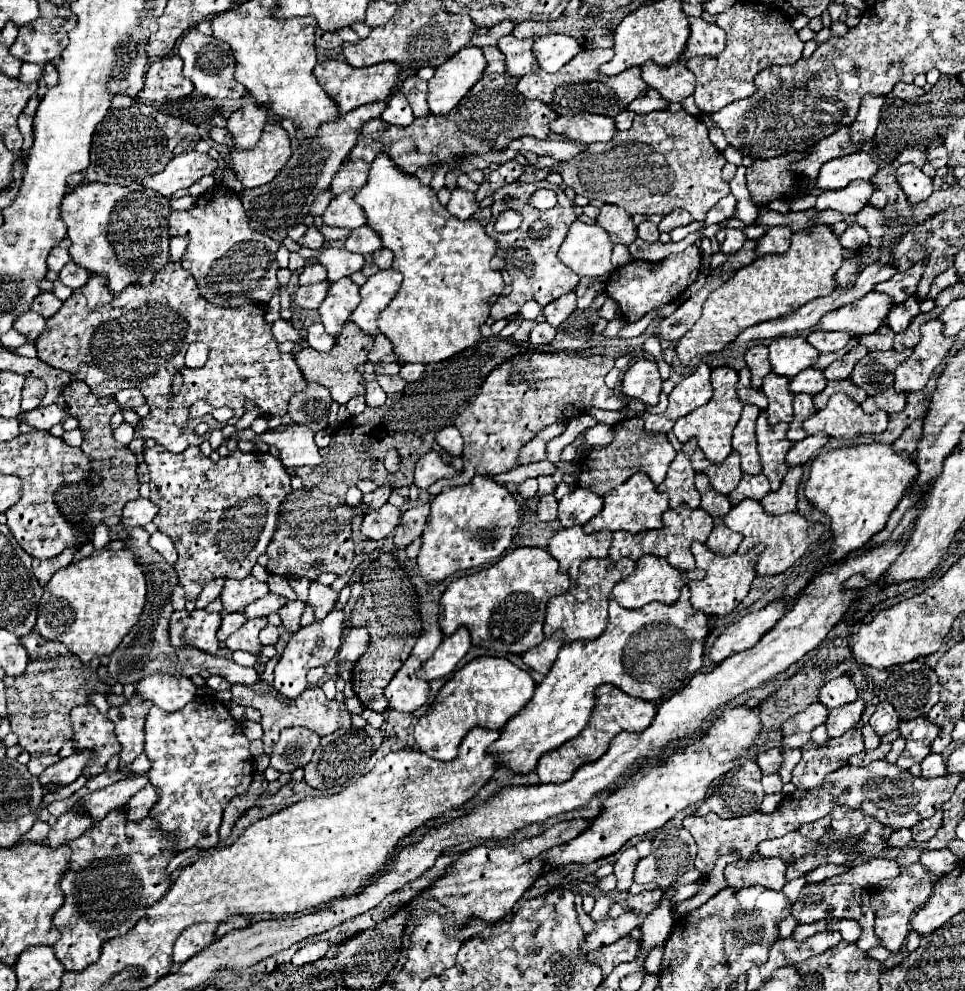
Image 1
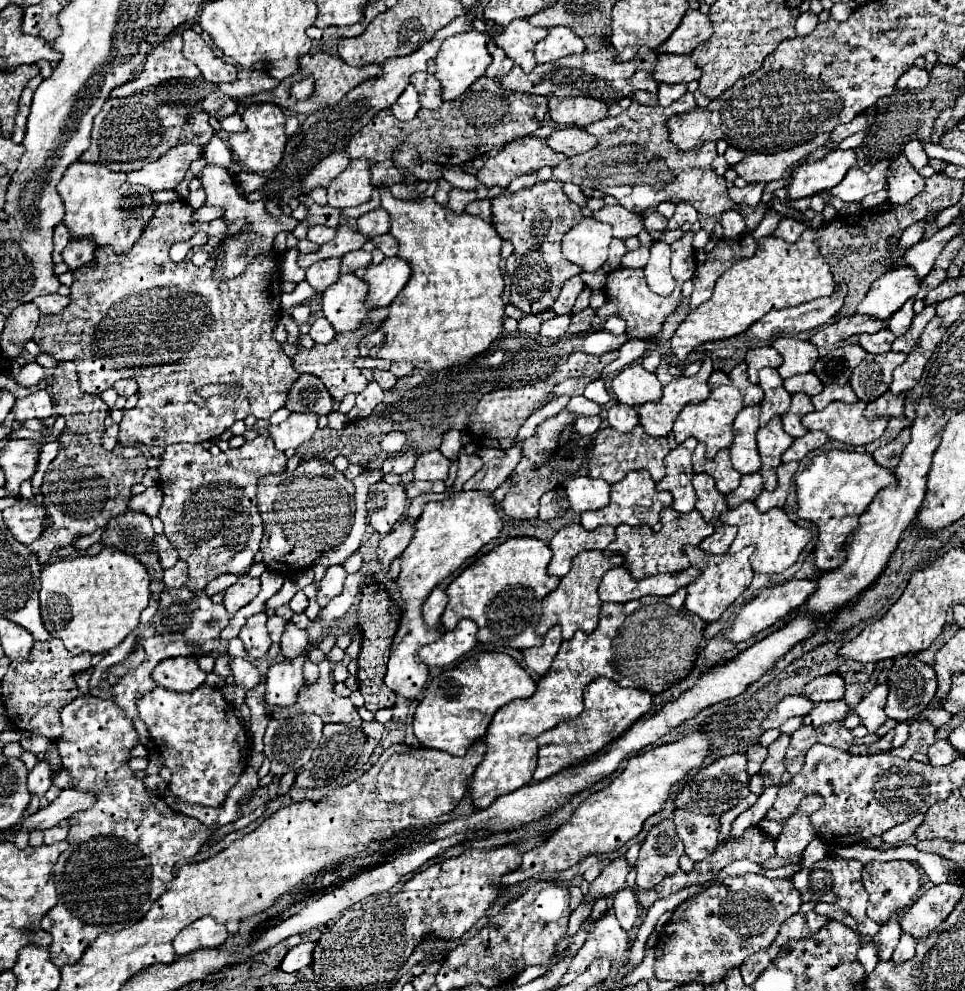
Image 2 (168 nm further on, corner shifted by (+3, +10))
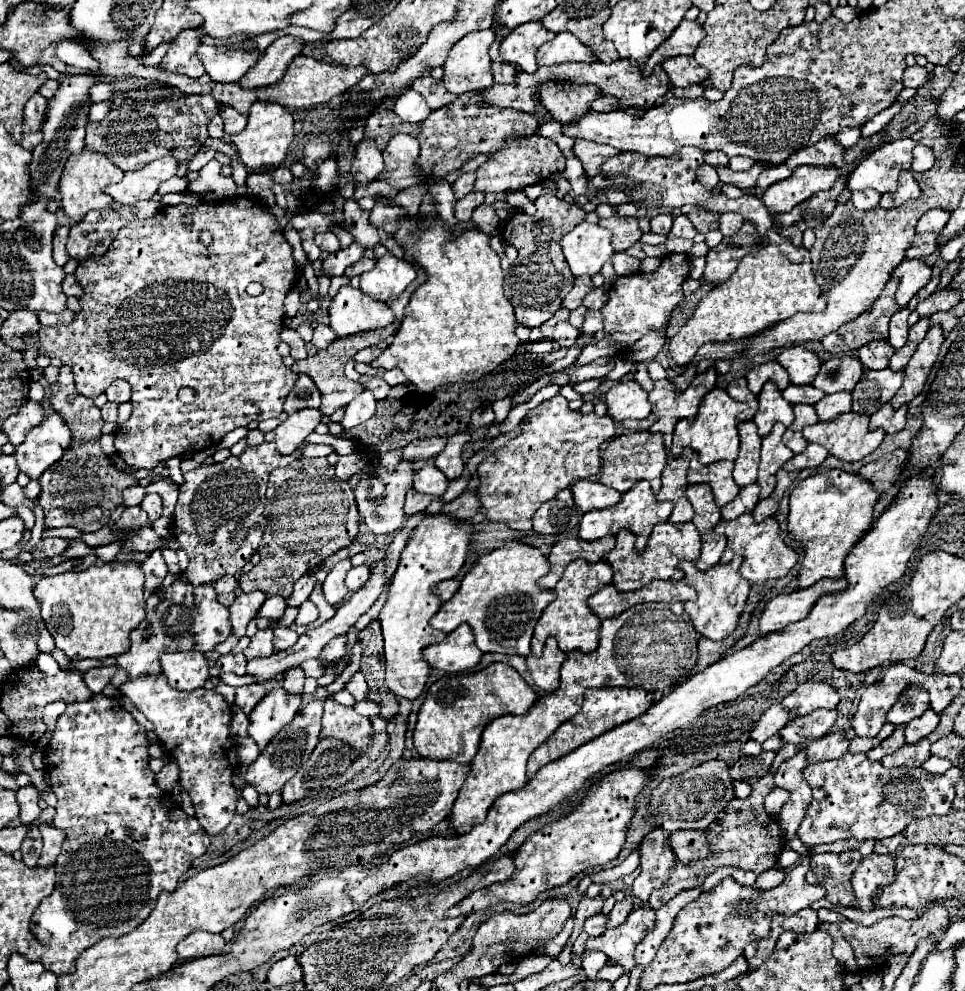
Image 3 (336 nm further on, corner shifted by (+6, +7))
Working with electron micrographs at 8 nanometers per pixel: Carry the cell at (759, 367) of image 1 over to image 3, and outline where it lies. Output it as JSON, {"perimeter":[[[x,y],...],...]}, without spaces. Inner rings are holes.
{"perimeter":[[[766,362],[766,364],[760,364],[756,368],[750,370],[750,374],[746,376],[748,380],[748,388],[752,394],[760,394],[762,386],[766,382],[774,382],[778,386],[778,390],[782,392],[784,386],[790,386],[790,378],[788,378],[788,372],[778,364],[778,362]]]}

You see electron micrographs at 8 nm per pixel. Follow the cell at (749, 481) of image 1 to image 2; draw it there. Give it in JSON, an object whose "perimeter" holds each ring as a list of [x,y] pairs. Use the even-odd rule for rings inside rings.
{"perimeter":[[[749,473],[741,477],[741,483],[735,491],[725,495],[729,507],[739,507],[743,501],[755,501],[757,495],[763,491],[763,479],[759,473]]]}

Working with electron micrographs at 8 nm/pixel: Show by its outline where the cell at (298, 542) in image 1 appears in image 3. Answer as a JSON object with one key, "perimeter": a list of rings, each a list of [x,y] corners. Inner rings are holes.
{"perimeter":[[[298,458],[290,466],[270,474],[266,492],[266,530],[260,542],[260,562],[244,576],[238,586],[242,592],[262,590],[266,596],[292,596],[290,586],[306,572],[316,570],[328,556],[346,548],[360,534],[360,514],[348,482],[334,474],[326,458]]]}

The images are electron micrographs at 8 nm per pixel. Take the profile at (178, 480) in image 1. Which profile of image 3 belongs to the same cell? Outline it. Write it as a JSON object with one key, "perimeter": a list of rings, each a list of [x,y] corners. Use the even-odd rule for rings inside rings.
{"perimeter":[[[264,442],[260,446],[246,448],[240,456],[230,456],[222,464],[200,466],[184,474],[186,482],[180,486],[180,496],[174,512],[174,534],[180,546],[190,556],[190,566],[184,572],[194,586],[214,584],[220,576],[236,574],[252,554],[258,550],[266,520],[266,488],[270,470],[288,466],[302,452],[296,450],[290,456],[282,456],[276,444]]]}

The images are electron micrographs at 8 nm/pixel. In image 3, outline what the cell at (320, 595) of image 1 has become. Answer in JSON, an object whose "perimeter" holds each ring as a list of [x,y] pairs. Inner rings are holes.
{"perimeter":[[[346,558],[346,560],[338,562],[338,564],[332,568],[332,572],[328,574],[326,582],[322,584],[322,592],[324,592],[324,598],[328,600],[328,604],[338,606],[338,604],[342,604],[342,602],[346,600],[346,596],[348,596],[350,590],[348,590],[348,586],[346,586],[344,578],[346,578],[346,574],[348,574],[350,568],[352,568],[352,562]]]}

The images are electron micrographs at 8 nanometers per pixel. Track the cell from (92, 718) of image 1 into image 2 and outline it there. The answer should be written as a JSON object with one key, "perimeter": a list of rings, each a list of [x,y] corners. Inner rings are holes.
{"perimeter":[[[79,695],[75,701],[63,707],[61,723],[63,733],[57,741],[57,747],[63,767],[71,773],[75,789],[95,791],[99,799],[95,807],[69,819],[69,849],[59,855],[59,861],[53,867],[59,903],[47,911],[41,927],[53,935],[49,953],[57,967],[77,963],[89,943],[101,933],[115,933],[137,923],[149,911],[153,901],[167,891],[167,883],[173,881],[175,867],[183,861],[189,861],[213,833],[201,821],[173,811],[161,797],[149,793],[143,781],[133,777],[127,761],[131,759],[131,749],[139,743],[139,737],[133,723],[123,715],[123,711],[115,707],[115,703],[111,703],[111,699],[105,701],[95,695]]]}

